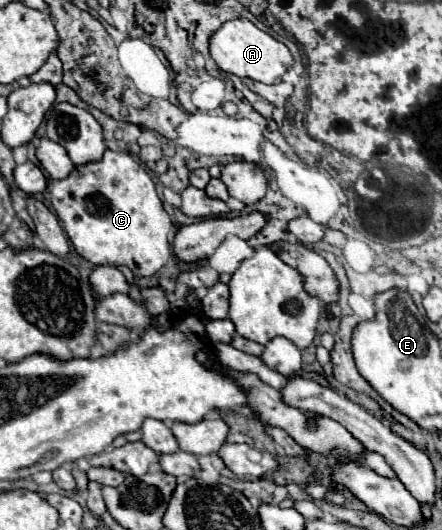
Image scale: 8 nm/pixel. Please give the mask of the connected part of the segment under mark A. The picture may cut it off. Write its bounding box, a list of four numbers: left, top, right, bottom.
[209,18,293,84]

